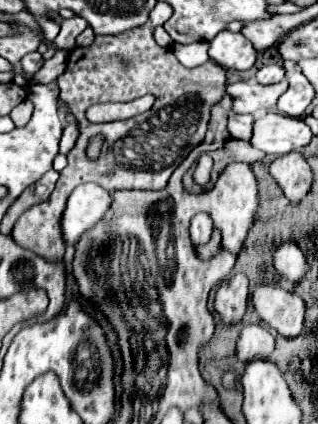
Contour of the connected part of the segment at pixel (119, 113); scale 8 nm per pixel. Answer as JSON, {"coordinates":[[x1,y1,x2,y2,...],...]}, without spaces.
{"coordinates":[[143,95,133,101,125,101,125,103,97,103,97,105,91,105,85,111,85,115,93,123,119,121,119,119,129,119,129,117,135,117,135,115,151,109,153,103,155,103,153,95]]}

